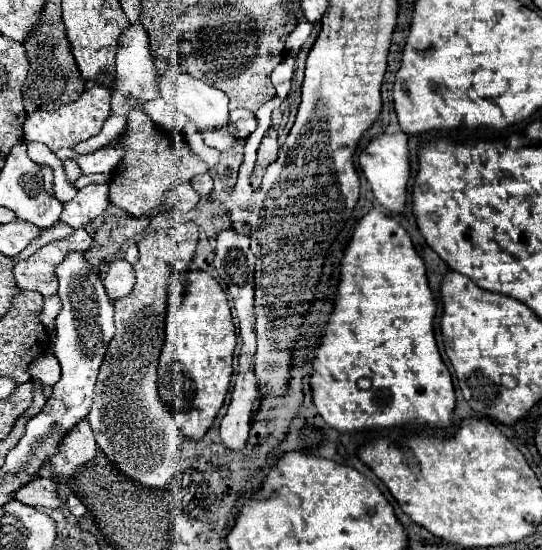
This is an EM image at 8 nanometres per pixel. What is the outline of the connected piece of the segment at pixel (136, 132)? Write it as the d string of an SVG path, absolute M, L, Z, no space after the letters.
M141 104L133 108L127 114L127 136L125 136L125 156L119 164L119 168L113 174L113 180L109 184L111 188L111 204L127 212L129 216L143 216L153 208L159 208L163 204L165 190L171 190L177 186L177 198L181 204L181 214L193 210L199 202L199 194L191 186L191 178L195 174L207 172L209 166L191 152L191 148L175 134L155 126L149 116L143 112Z

